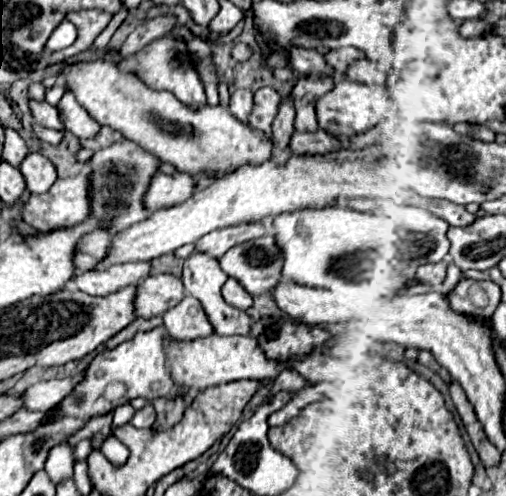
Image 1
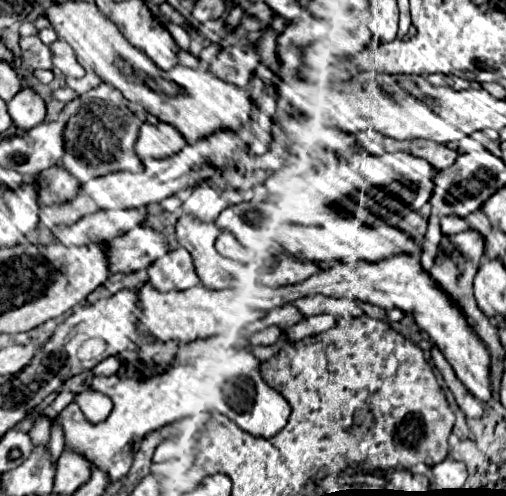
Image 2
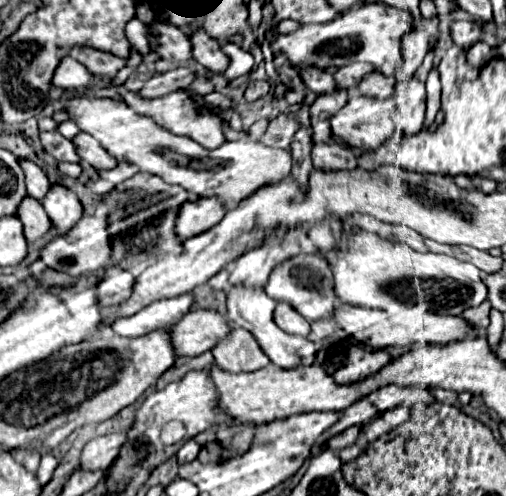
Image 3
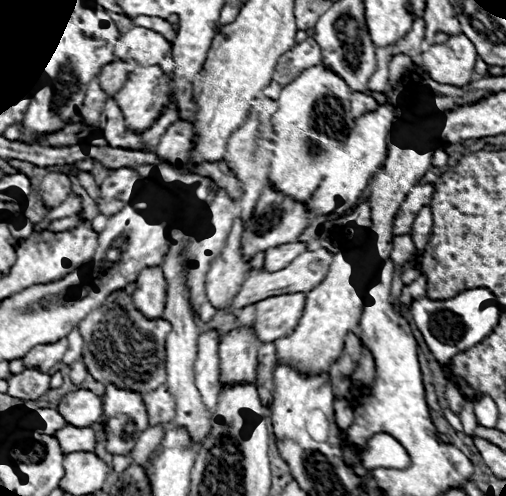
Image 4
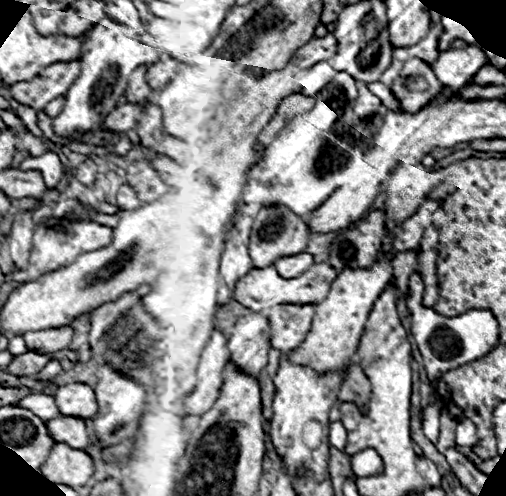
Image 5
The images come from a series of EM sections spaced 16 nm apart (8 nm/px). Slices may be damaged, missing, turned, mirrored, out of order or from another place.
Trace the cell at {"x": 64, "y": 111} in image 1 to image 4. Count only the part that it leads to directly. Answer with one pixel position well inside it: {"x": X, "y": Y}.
{"x": 43, "y": 357}

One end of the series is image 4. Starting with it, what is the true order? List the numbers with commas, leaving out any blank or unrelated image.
4, 2, 3, 5, 1

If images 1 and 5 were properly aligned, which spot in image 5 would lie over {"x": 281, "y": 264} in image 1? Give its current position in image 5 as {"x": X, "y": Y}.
{"x": 290, "y": 213}

